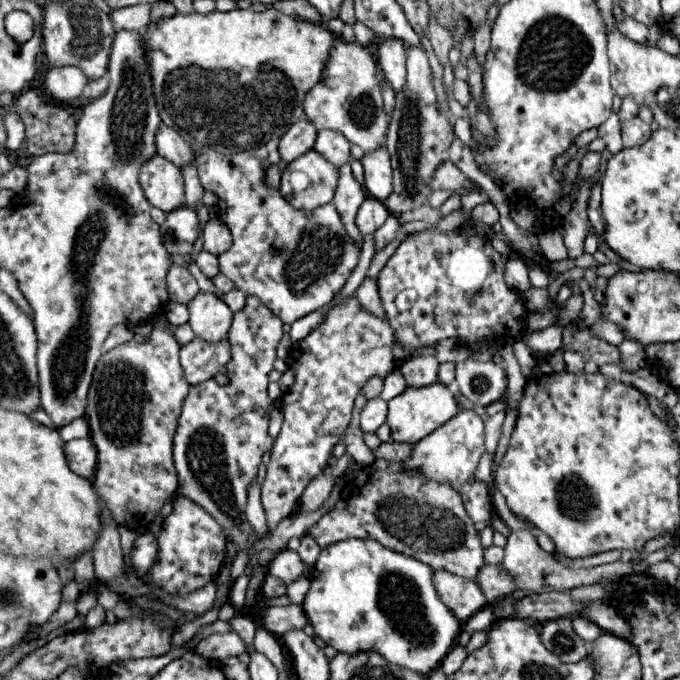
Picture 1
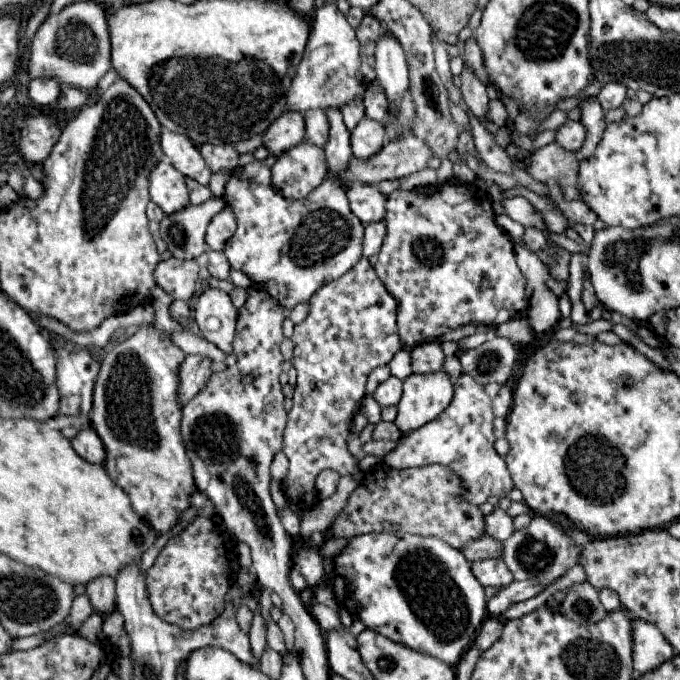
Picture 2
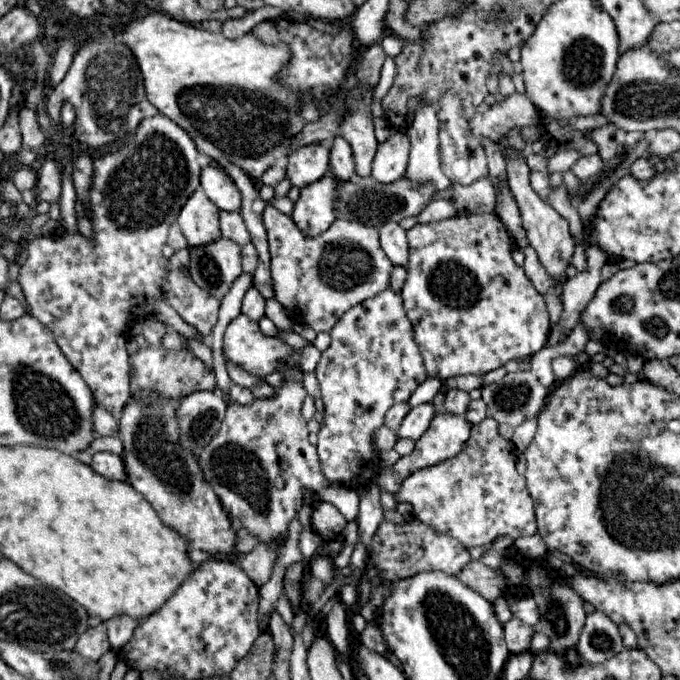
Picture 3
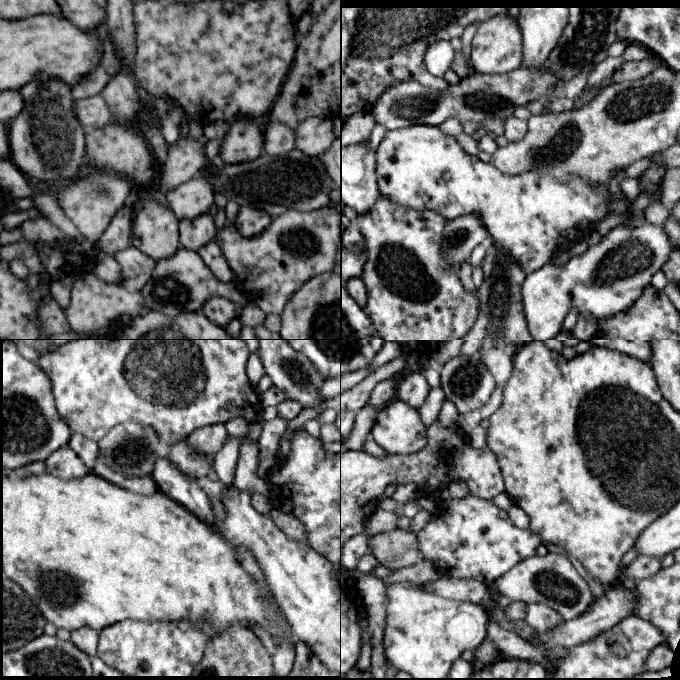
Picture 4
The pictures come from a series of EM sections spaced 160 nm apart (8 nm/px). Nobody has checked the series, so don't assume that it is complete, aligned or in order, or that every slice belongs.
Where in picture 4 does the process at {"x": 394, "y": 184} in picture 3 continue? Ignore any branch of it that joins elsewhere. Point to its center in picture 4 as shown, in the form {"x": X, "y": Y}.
{"x": 292, "y": 181}

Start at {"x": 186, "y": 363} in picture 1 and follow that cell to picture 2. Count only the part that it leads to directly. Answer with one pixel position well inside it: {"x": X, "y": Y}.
{"x": 195, "y": 371}

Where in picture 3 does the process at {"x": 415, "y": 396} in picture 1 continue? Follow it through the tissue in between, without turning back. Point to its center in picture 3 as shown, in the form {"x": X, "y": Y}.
{"x": 447, "y": 436}

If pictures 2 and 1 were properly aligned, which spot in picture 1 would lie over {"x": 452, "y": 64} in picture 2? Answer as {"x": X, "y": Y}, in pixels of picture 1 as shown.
{"x": 460, "y": 88}

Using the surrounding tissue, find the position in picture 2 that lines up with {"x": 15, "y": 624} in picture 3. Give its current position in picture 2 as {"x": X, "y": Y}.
{"x": 0, "y": 607}

